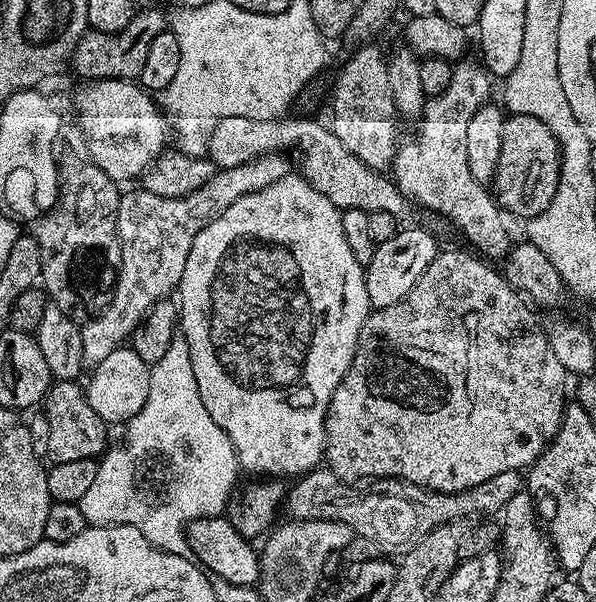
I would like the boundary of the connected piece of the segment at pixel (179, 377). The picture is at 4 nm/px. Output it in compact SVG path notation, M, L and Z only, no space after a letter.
M184 339L174 340L167 354L152 365L146 404L128 420L123 430L125 441L121 448L110 447L100 457L95 479L81 499L86 525L94 528L106 528L112 524L135 526L135 530L139 530L139 534L143 534L154 548L176 556L189 556L189 524L199 518L222 515L230 507L231 497L238 487L239 465L231 438L227 438L222 428L215 426L215 418L211 418L211 414L207 414L207 406L203 406Z

